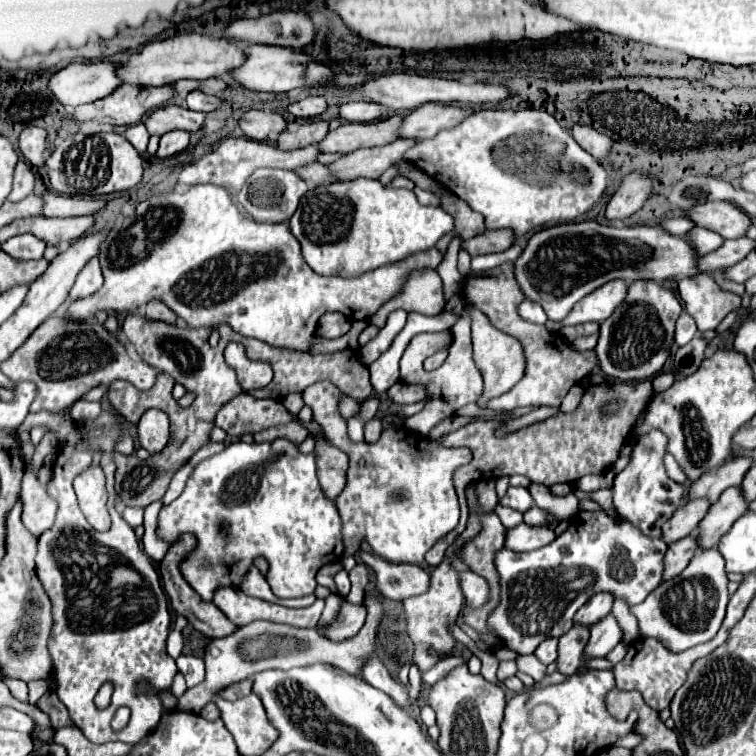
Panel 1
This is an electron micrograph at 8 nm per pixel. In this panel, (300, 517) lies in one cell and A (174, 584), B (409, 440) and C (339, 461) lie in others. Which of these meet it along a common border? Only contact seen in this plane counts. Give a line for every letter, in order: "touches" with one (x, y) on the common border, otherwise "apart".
A: touches (180, 571)
B: touches (341, 526)
C: touches (318, 479)

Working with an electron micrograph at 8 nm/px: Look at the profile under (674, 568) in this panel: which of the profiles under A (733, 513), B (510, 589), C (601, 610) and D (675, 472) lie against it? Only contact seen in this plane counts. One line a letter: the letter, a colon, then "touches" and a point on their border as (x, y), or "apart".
A: touches (696, 541)
B: touches (662, 563)
C: apart
D: apart

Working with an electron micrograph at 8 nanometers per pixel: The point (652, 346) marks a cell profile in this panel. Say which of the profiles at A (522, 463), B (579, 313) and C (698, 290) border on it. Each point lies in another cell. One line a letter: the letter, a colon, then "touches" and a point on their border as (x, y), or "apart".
A: touches (631, 381)
B: touches (618, 305)
C: touches (681, 302)

